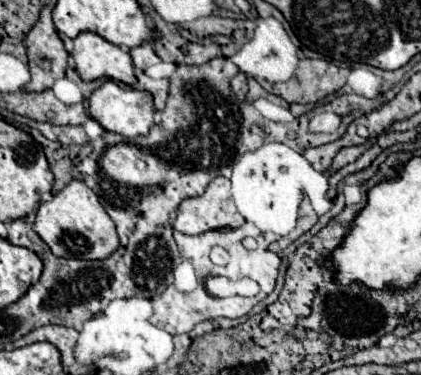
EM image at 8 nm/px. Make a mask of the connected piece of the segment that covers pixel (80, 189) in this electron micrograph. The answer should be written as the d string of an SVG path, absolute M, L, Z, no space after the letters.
M82 181L68 183L52 201L40 203L36 213L34 231L58 257L74 259L106 259L112 251L118 249L118 235L112 219L100 205L96 193Z

